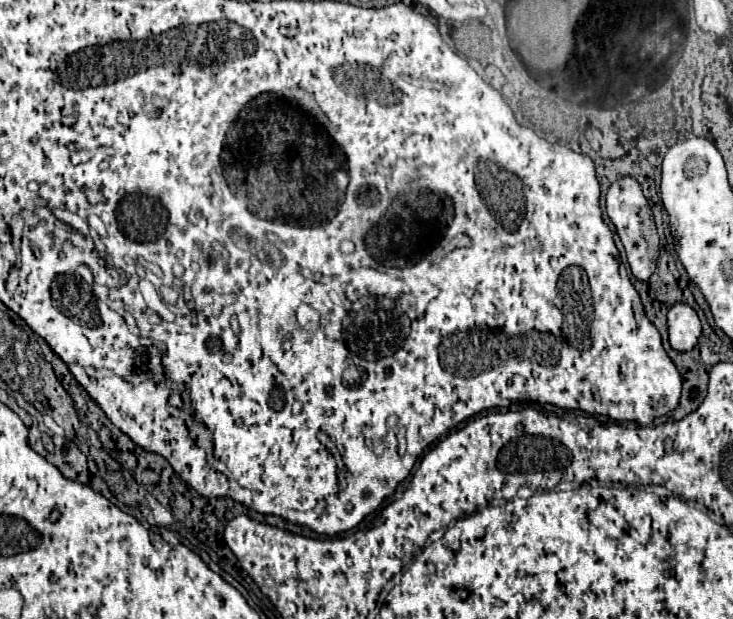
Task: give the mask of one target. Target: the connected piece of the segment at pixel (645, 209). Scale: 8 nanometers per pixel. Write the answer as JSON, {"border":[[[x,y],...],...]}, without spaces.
{"border":[[[621,178],[609,186],[607,196],[605,196],[605,204],[607,204],[607,214],[609,214],[611,222],[615,224],[617,236],[623,242],[627,262],[631,266],[633,276],[637,280],[647,282],[649,276],[655,272],[655,262],[659,256],[659,236],[657,236],[651,206],[649,206],[647,198],[643,196],[641,186],[633,178]]]}

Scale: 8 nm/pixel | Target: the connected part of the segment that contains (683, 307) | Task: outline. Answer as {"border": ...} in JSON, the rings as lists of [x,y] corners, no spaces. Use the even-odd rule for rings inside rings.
{"border":[[[675,304],[667,314],[669,344],[677,352],[691,350],[701,336],[701,322],[693,308],[687,304]]]}

